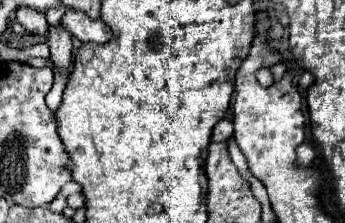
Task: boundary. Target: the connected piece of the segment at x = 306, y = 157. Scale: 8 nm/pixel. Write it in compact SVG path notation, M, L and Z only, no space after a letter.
M302 144L298 150L296 150L296 162L300 168L304 166L310 166L310 162L314 160L316 156L316 150L310 146L310 144Z

